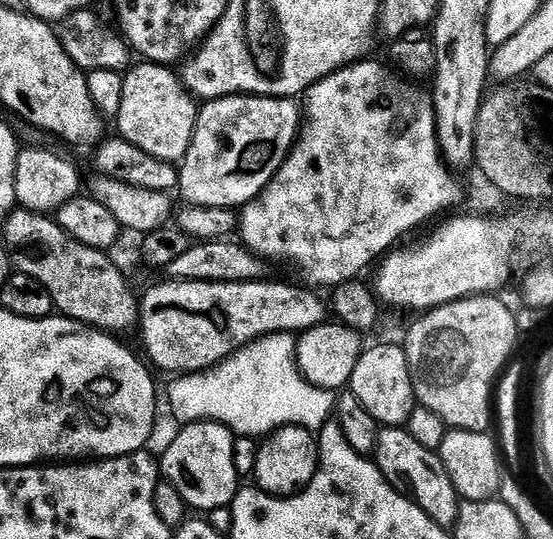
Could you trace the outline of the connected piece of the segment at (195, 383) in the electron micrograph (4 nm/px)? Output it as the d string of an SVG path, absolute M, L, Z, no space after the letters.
M289 333L268 334L256 338L250 345L236 350L226 360L198 373L187 373L173 378L170 385L170 409L178 423L218 421L227 425L238 437L265 438L286 425L299 425L311 431L321 431L334 415L335 394L321 389L302 378L298 361L294 358L296 341Z

